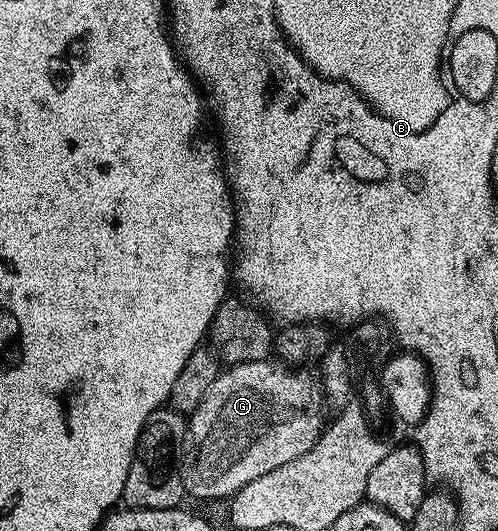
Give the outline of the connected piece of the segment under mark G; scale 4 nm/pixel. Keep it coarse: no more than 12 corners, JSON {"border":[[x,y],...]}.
{"border":[[231,365],[187,417],[190,498],[232,498],[315,447],[323,385]]}

